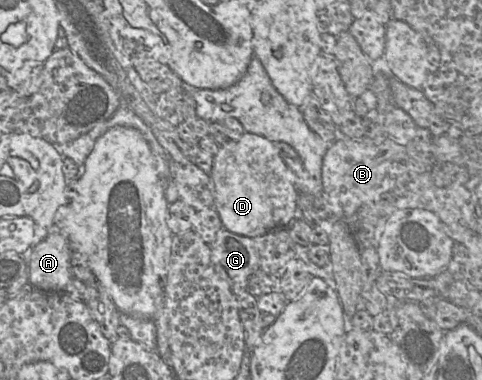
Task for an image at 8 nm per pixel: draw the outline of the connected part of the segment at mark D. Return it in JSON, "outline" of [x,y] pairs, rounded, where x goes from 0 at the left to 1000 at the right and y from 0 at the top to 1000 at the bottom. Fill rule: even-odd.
{"outline":[[[506,347],[496,368],[459,379],[442,413],[436,455],[442,479],[444,539],[463,600],[517,626],[531,626],[577,597],[600,597],[618,568],[618,495],[608,455],[579,408],[571,379],[548,358]]]}

